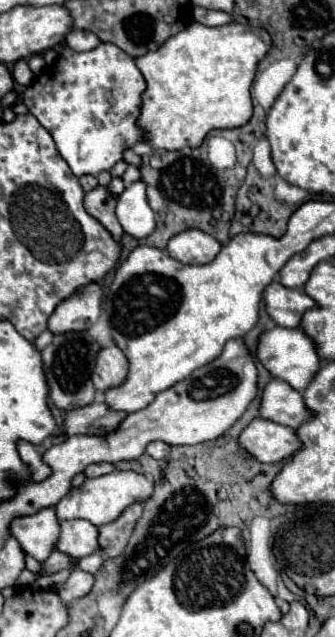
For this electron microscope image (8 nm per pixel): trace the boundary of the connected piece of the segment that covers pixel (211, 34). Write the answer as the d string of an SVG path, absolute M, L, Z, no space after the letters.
M193 23L179 31L159 51L149 51L135 59L139 71L145 77L147 91L143 91L139 127L143 127L143 137L153 149L179 151L183 147L199 147L211 129L235 129L249 121L253 113L249 87L255 75L257 61L269 51L271 37L265 29L249 27L241 23L227 23L221 27L207 27Z

